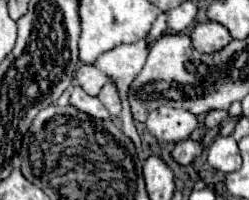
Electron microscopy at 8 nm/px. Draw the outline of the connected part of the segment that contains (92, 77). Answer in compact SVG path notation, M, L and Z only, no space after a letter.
M85 64L77 72L77 82L89 96L97 96L107 80L109 78L99 68L95 68L93 64Z

